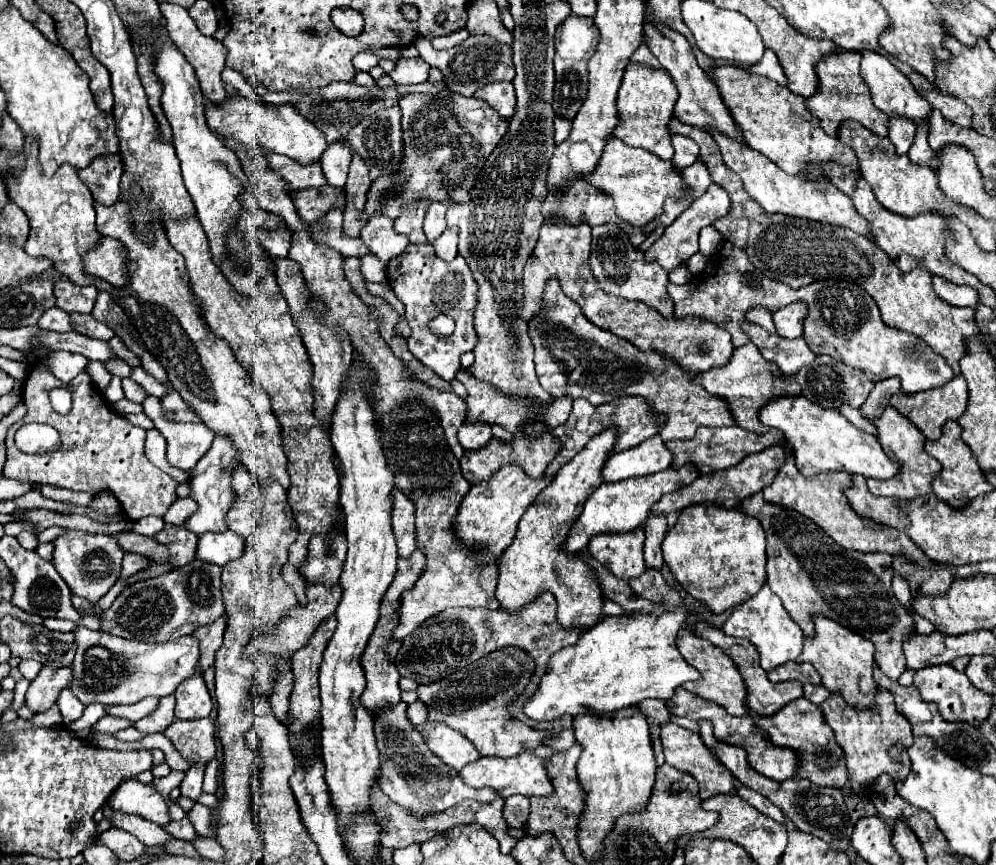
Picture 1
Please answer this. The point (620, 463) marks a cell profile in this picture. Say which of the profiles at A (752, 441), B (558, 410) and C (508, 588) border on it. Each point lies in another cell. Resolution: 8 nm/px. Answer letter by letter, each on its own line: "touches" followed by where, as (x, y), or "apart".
A: touches (671, 453)
B: apart
C: touches (601, 469)

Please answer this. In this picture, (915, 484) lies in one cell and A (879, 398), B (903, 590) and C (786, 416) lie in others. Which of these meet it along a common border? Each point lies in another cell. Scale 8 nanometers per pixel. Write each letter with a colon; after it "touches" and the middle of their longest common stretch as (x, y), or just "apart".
A: touches (880, 412)
B: apart
C: touches (889, 458)

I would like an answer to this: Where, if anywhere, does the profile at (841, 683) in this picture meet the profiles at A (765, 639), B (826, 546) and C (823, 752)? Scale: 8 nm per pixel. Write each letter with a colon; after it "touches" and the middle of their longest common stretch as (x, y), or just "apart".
A: touches (801, 648)
B: touches (842, 625)
C: apart

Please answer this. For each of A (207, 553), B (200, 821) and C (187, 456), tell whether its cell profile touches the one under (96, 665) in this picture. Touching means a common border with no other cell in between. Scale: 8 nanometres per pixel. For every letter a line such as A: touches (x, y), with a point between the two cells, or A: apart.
A: apart
B: apart
C: apart

